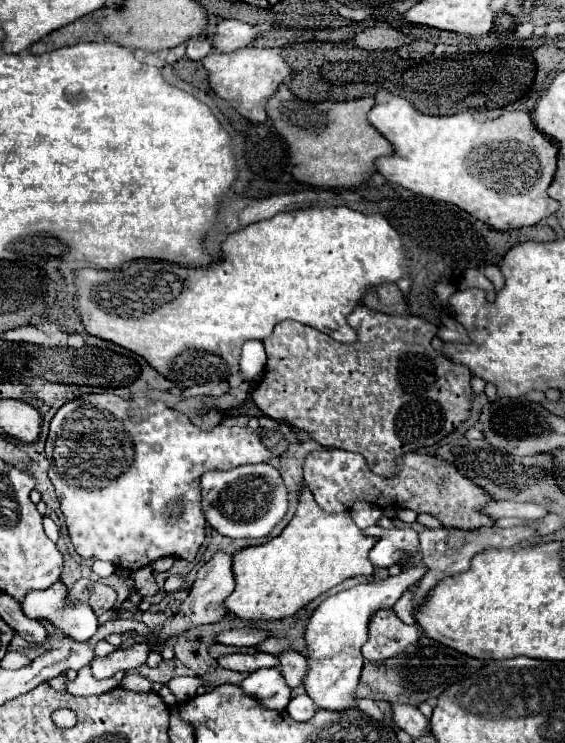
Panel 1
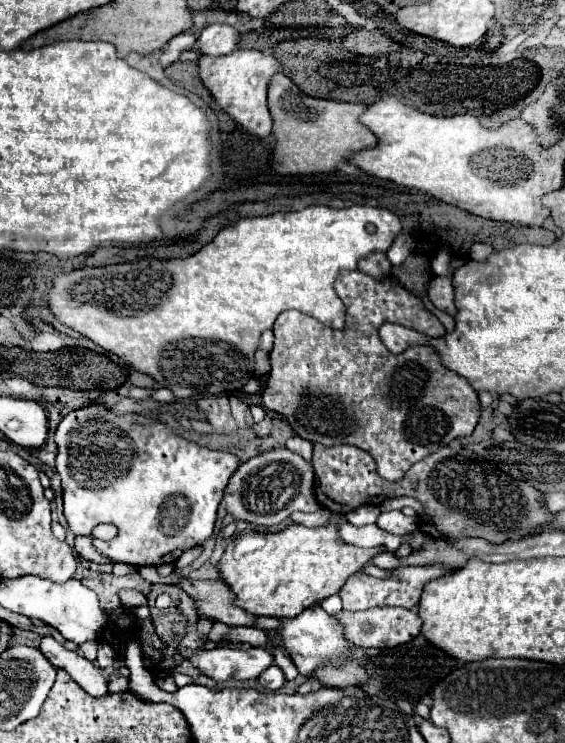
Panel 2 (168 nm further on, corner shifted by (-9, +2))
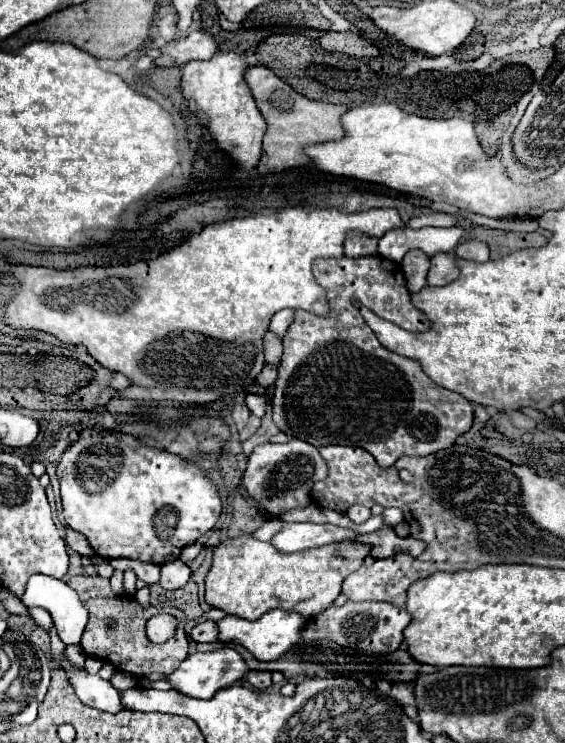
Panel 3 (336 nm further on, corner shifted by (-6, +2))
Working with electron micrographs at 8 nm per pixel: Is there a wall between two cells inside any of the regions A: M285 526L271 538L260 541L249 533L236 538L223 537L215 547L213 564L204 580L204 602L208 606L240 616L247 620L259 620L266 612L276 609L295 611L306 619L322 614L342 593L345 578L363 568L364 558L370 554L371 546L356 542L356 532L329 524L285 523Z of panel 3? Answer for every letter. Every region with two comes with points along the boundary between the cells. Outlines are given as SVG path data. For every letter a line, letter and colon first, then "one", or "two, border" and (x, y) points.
A: two, border (354, 540), (338, 541), (289, 553), (279, 551), (270, 541)

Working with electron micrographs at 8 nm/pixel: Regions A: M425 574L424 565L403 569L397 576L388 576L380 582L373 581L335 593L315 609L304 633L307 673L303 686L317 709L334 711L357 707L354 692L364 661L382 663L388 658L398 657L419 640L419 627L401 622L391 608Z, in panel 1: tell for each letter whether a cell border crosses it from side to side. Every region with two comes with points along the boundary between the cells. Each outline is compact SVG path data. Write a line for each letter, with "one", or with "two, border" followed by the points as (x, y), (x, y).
A: two, border (390, 609), (378, 609), (368, 619), (367, 635), (360, 648), (364, 660)

